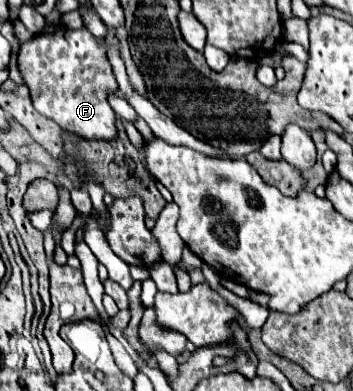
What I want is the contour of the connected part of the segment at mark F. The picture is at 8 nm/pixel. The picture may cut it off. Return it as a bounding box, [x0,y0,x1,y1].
[18,25,118,139]

